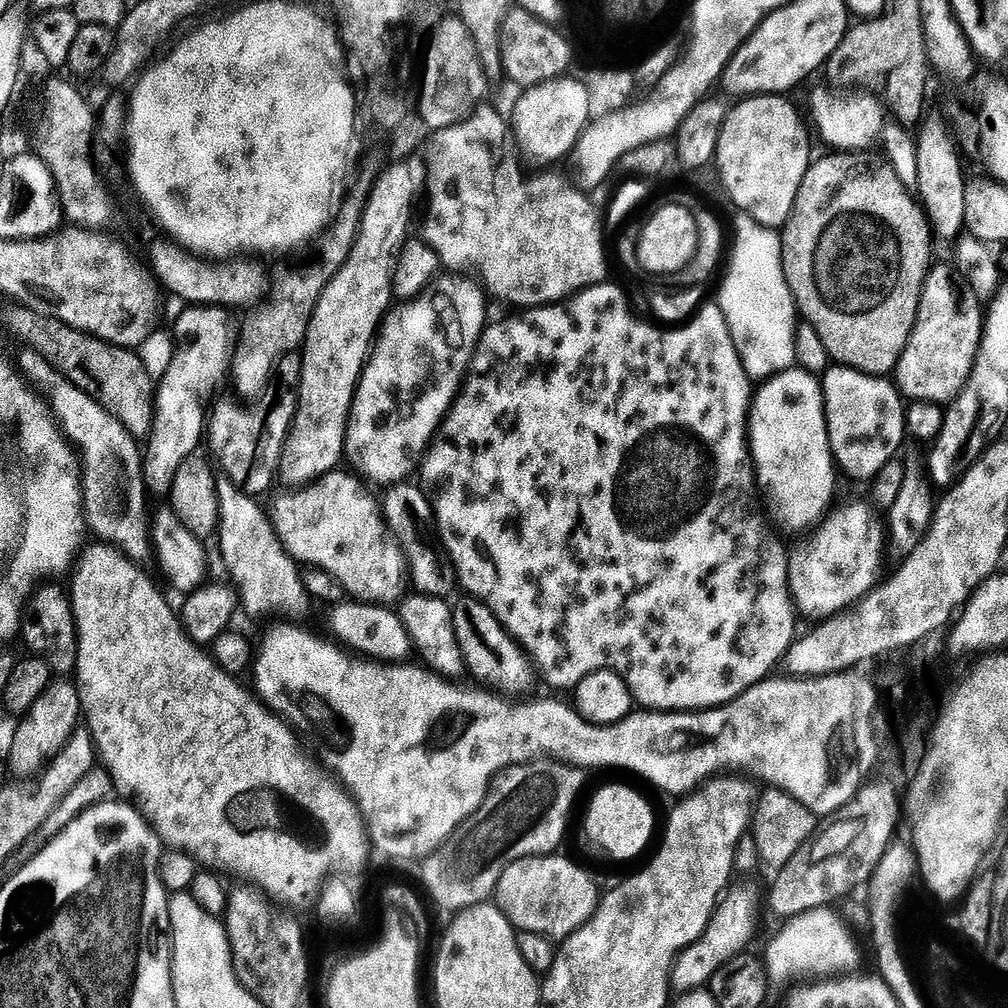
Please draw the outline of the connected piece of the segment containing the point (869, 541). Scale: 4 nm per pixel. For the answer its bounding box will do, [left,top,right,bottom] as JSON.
[788,504,886,622]

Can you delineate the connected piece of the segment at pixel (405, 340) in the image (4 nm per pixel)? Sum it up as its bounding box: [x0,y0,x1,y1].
[344,275,485,484]

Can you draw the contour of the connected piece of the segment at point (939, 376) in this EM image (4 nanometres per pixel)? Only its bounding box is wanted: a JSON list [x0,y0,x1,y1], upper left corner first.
[895,263,986,405]

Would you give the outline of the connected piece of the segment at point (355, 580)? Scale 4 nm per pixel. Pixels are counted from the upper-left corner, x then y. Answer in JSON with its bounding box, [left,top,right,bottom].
[270,471,410,606]

